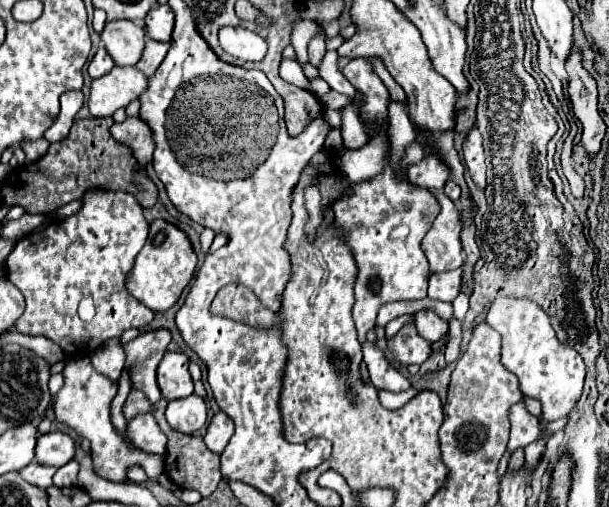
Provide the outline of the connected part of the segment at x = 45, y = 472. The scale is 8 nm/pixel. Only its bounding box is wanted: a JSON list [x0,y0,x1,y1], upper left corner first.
[20,463,56,489]

